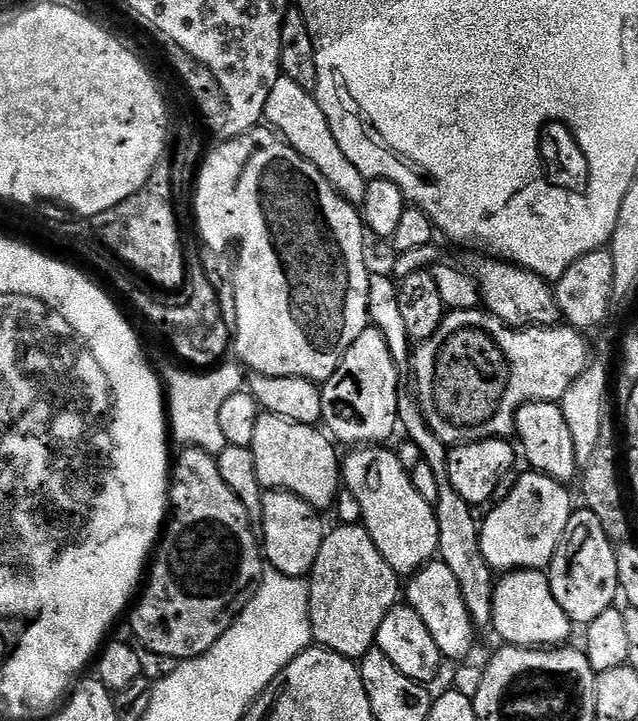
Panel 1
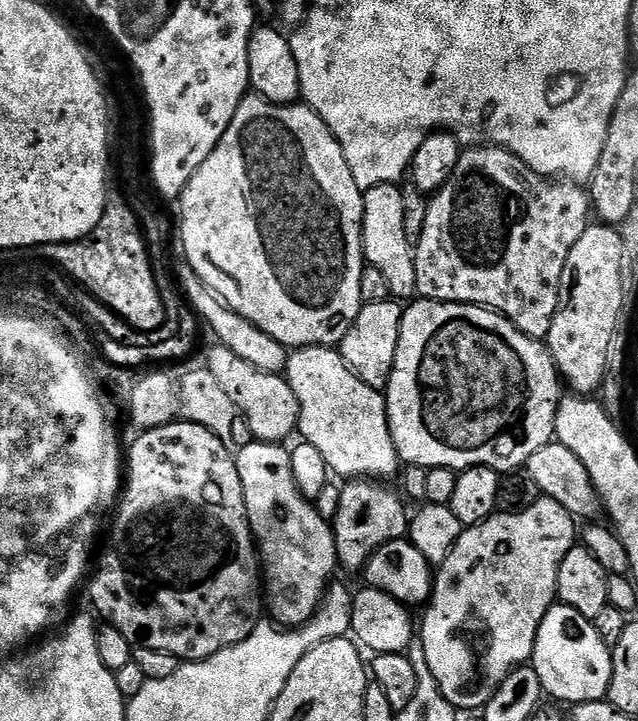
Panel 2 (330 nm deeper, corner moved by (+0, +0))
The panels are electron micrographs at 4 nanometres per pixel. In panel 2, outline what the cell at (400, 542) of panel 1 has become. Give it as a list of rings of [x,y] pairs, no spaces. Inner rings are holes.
[[[319,344],[295,349],[288,357],[286,379],[298,398],[299,435],[326,458],[329,473],[348,476],[344,478],[388,478],[384,476],[402,468],[390,434],[385,393],[366,386],[335,347]]]

